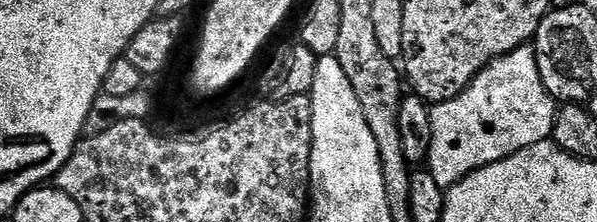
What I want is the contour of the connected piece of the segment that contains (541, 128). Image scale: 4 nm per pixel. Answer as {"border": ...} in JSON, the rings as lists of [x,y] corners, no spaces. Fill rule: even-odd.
{"border":[[[533,46],[518,47],[512,53],[488,64],[459,95],[431,106],[432,145],[428,160],[430,175],[436,177],[436,185],[444,189],[455,187],[476,169],[484,169],[496,161],[504,161],[504,157],[512,157],[512,153],[520,153],[520,149],[528,149],[528,145],[547,142],[554,133],[555,114],[556,101],[550,96],[548,89],[544,89],[538,55]]]}

